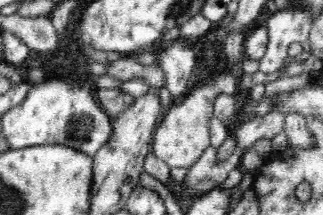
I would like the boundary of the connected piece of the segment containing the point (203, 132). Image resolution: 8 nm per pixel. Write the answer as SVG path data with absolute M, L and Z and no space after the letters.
M231 30L225 36L223 50L220 60L224 61L224 69L216 75L212 74L212 79L202 87L193 88L184 97L180 104L173 105L165 114L165 117L155 128L152 136L153 154L158 158L158 162L167 164L169 168L189 168L192 167L206 148L209 148L209 120L213 116L213 102L219 94L235 94L240 88L237 85L237 78L233 76L233 68L244 54L245 37L241 32Z

